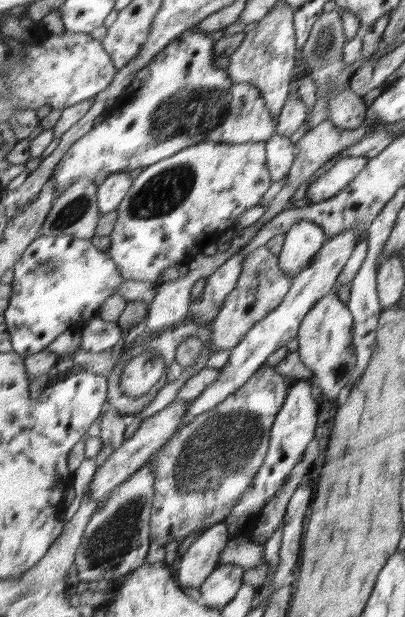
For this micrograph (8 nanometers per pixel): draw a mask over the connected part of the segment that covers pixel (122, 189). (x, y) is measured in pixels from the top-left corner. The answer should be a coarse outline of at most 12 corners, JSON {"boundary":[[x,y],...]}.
{"boundary":[[130,172],[98,189],[102,213],[118,211],[133,186]]}

